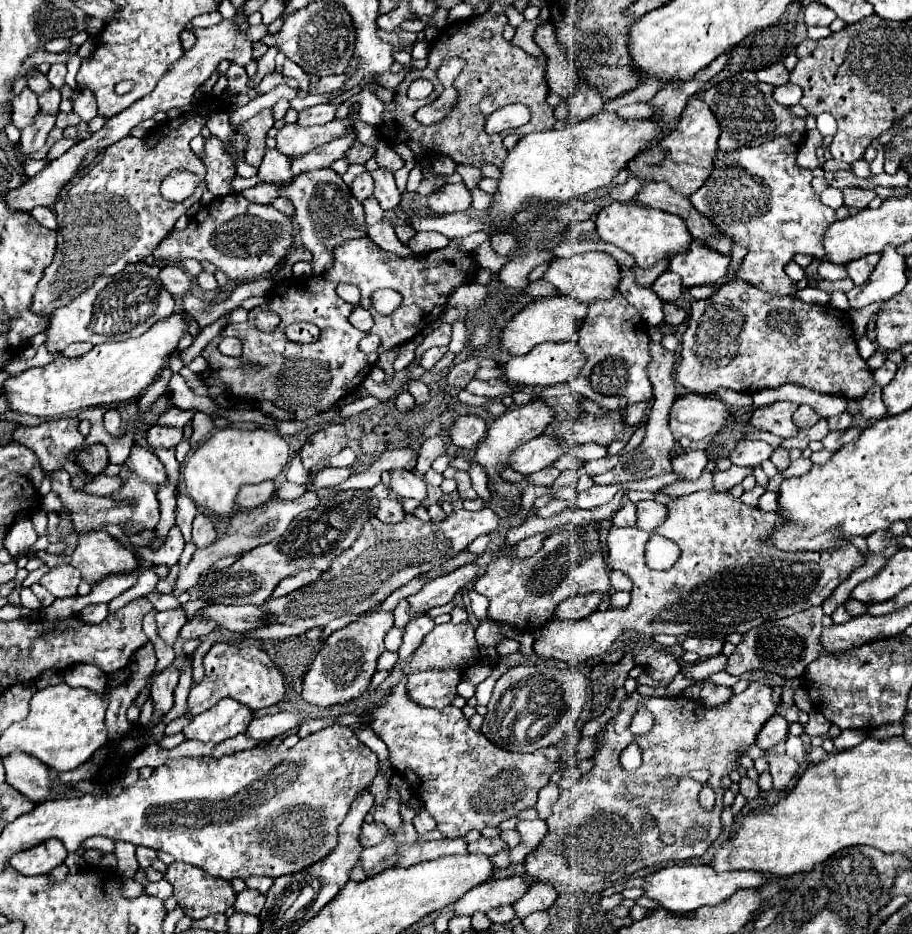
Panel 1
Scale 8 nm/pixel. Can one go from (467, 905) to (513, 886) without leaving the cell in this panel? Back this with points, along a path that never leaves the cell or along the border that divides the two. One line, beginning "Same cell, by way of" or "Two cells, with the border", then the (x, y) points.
Same cell, by way of (490, 894)

